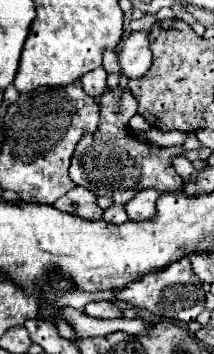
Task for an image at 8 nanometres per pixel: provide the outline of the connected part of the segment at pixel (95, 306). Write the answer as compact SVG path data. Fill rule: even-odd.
M90 302L86 304L84 312L92 318L122 318L122 310L112 302Z

